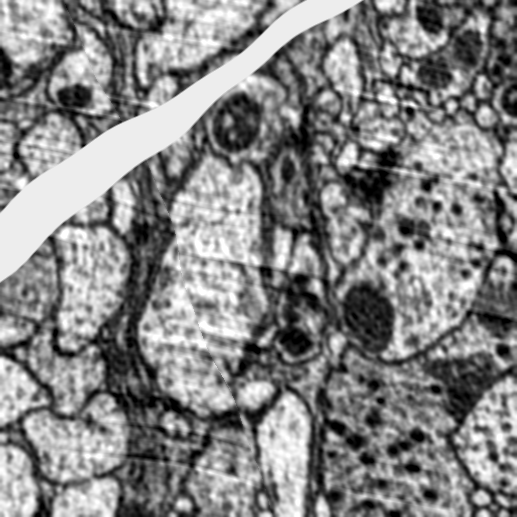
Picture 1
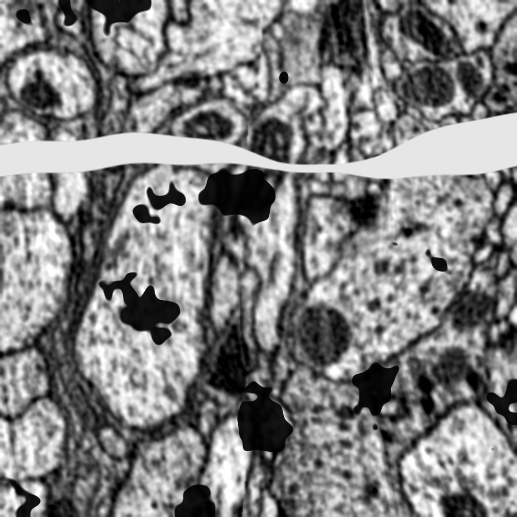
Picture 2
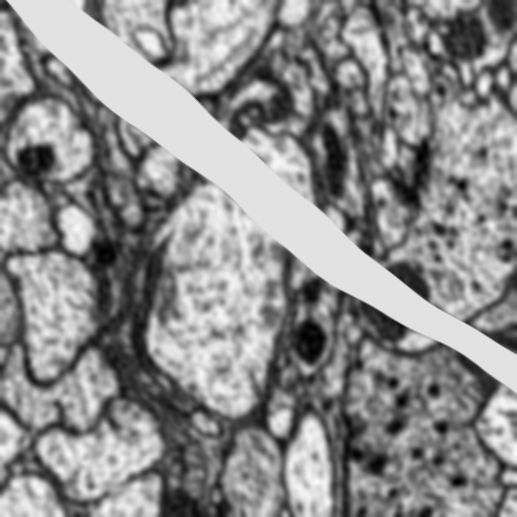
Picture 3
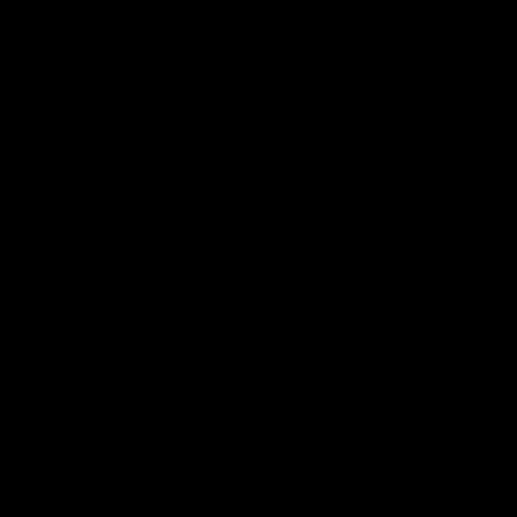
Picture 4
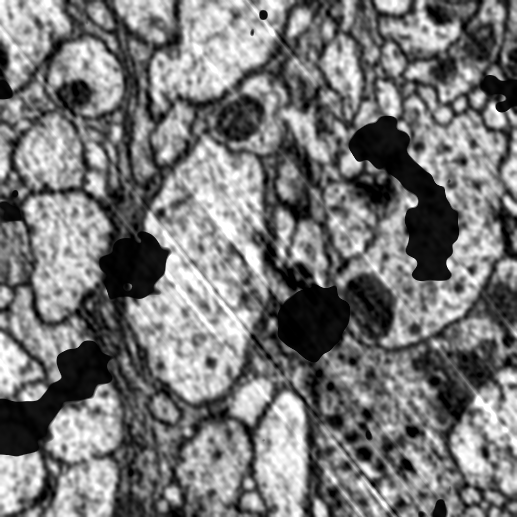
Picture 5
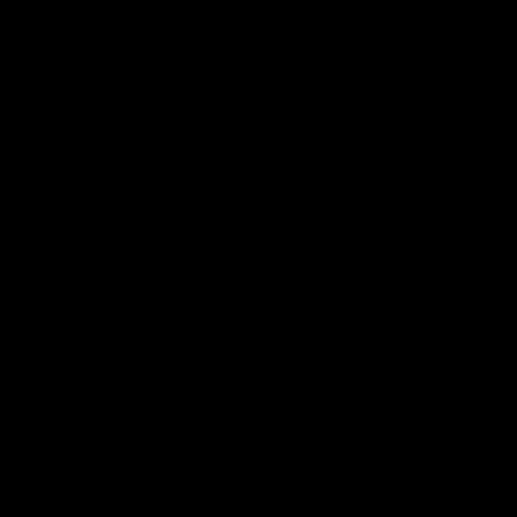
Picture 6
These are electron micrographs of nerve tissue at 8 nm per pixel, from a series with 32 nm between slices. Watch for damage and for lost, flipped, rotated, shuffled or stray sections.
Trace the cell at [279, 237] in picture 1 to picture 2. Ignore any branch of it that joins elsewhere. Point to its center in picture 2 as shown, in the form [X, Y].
[225, 292]

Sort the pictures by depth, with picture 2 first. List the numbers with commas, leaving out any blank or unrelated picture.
2, 3, 1, 5

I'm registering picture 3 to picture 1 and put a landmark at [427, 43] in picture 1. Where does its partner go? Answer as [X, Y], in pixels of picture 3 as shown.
[456, 6]

